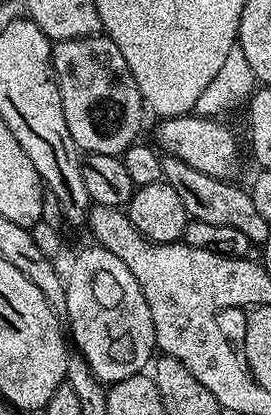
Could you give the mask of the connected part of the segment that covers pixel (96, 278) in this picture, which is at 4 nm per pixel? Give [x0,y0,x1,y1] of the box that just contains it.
[64,251,156,384]

